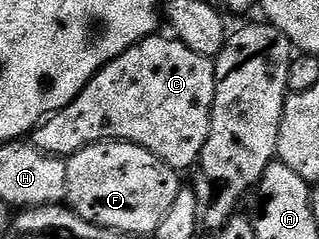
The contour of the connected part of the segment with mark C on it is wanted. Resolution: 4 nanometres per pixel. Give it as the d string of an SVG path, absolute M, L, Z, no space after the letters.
M155 35L146 37L143 41L137 41L132 48L124 51L116 59L112 59L105 67L102 68L96 76L86 84L80 91L80 95L68 107L64 107L59 113L53 113L51 117L47 117L41 126L34 130L32 134L32 144L40 151L45 153L53 153L55 157L63 159L69 158L72 153L79 153L86 145L93 145L95 141L130 141L133 145L144 147L148 151L152 151L152 155L159 157L164 163L168 163L168 167L179 171L185 169L194 169L198 163L198 156L202 153L204 143L210 134L210 116L212 115L212 107L214 106L214 96L216 95L216 79L214 78L214 61L209 57L200 55L196 51L192 51L180 40L173 36Z

